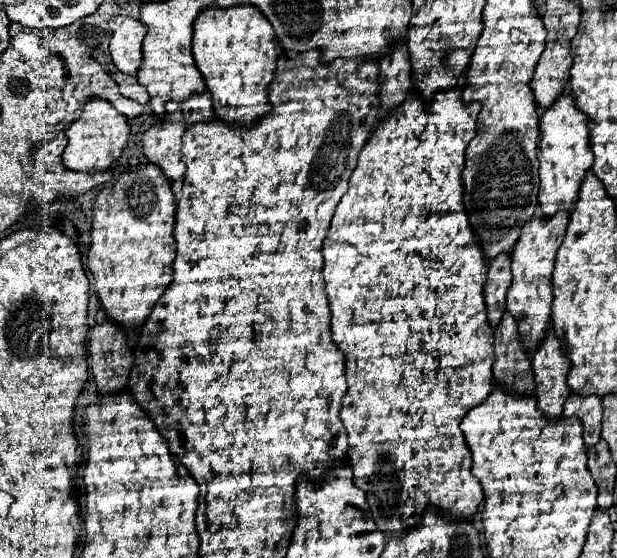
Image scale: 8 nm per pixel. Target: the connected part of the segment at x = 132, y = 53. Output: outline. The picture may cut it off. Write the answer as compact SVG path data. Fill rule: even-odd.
M115 16L109 22L113 30L113 38L109 44L109 52L113 58L113 64L125 72L125 74L137 74L141 68L143 52L141 44L145 38L145 24L141 24L135 18L129 16Z

